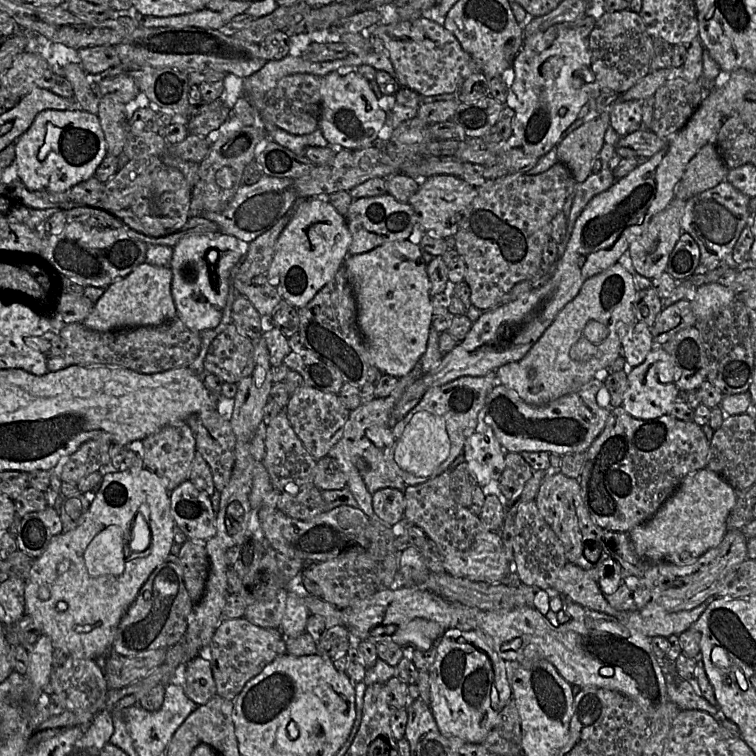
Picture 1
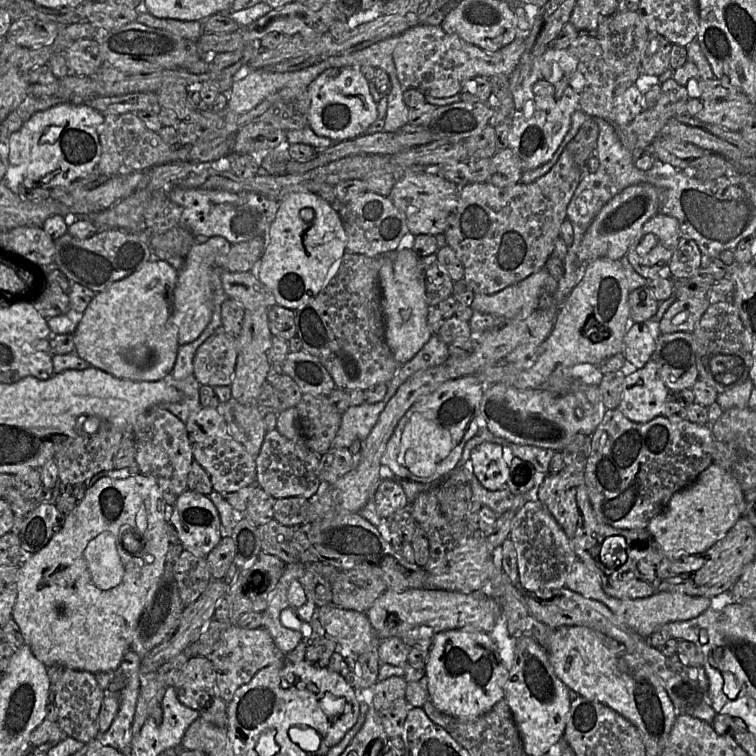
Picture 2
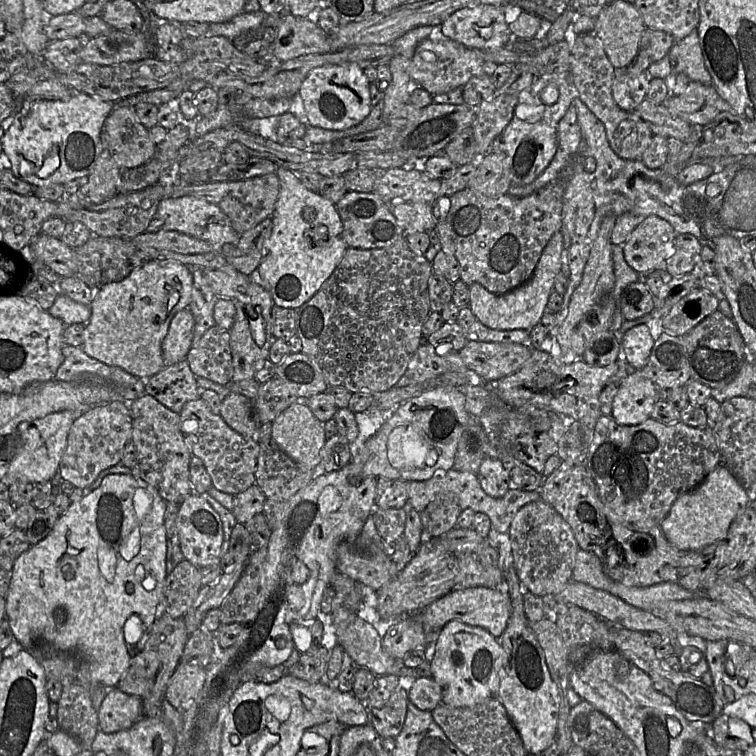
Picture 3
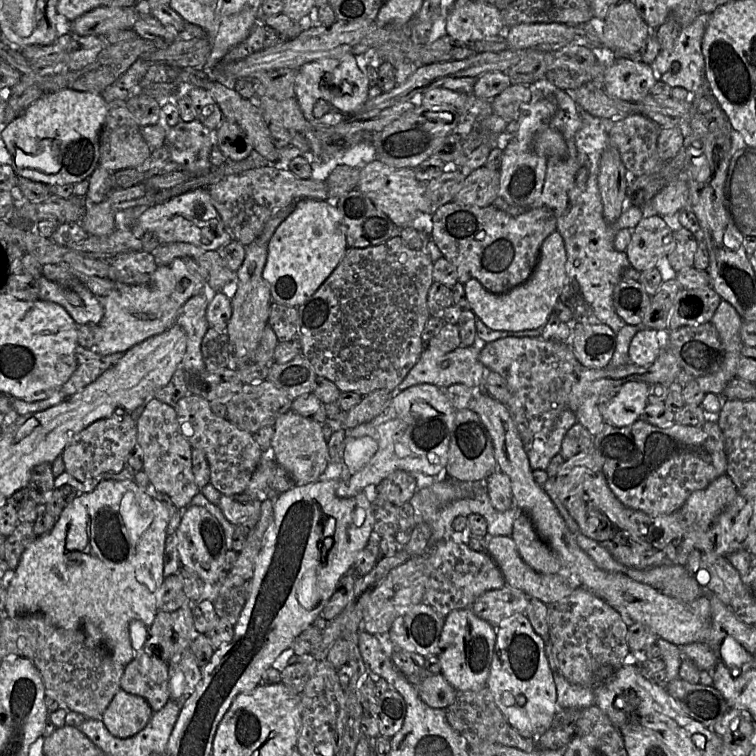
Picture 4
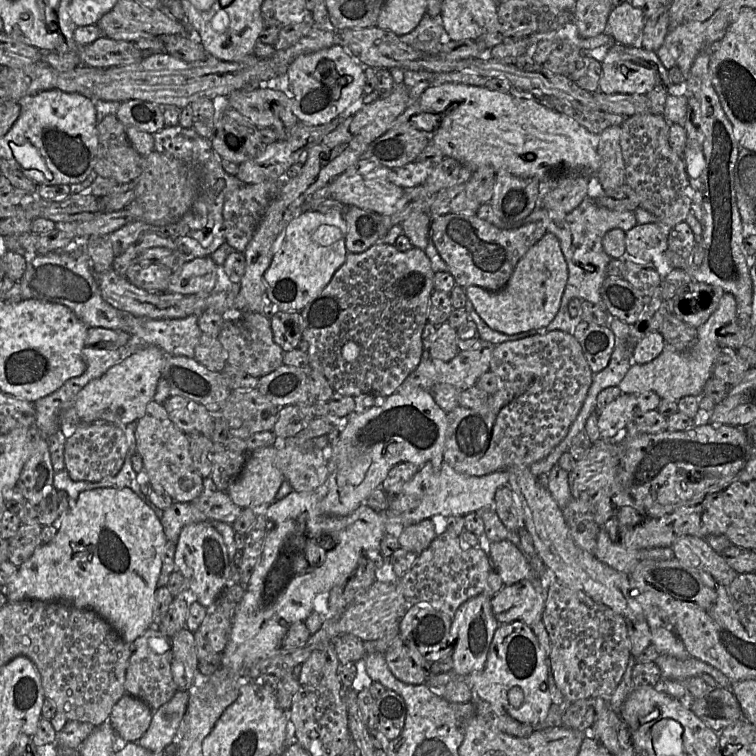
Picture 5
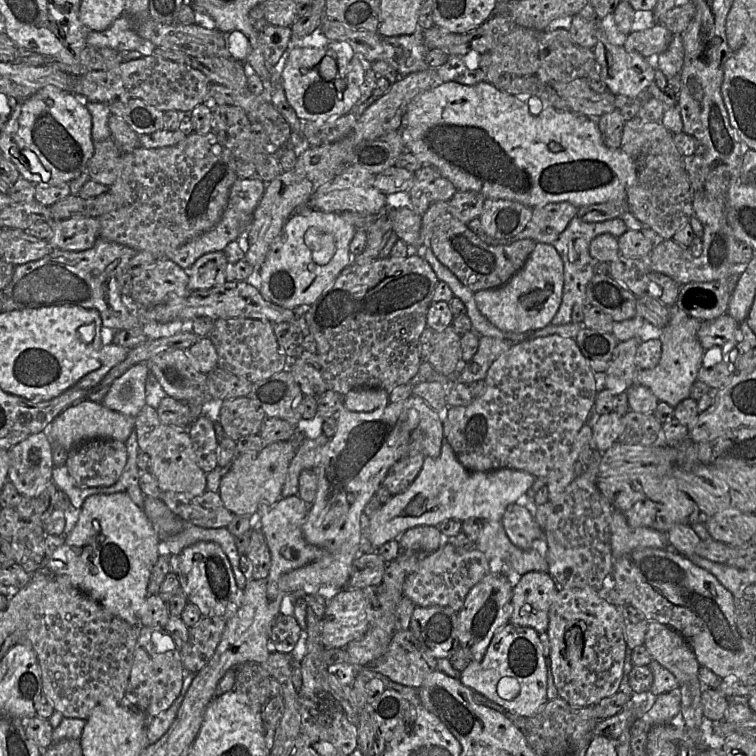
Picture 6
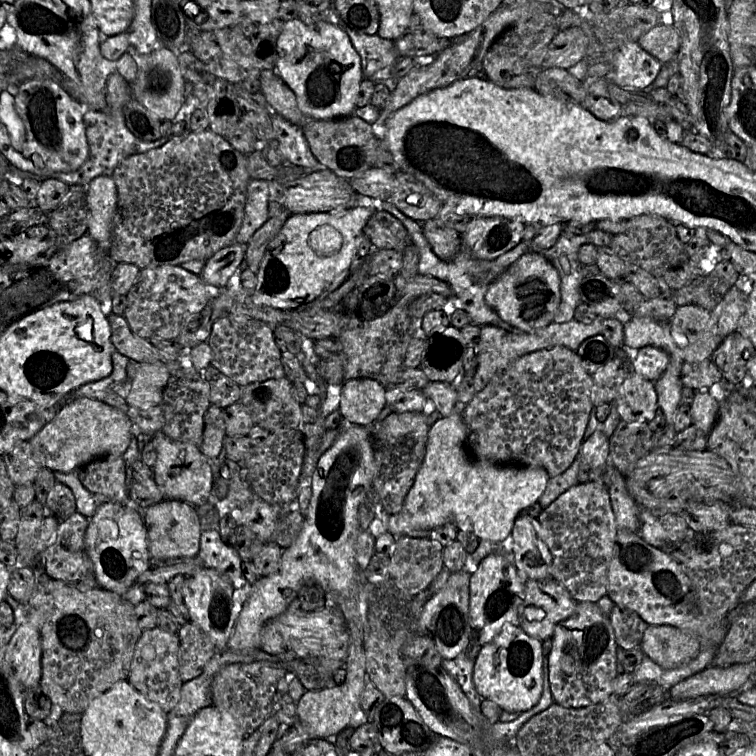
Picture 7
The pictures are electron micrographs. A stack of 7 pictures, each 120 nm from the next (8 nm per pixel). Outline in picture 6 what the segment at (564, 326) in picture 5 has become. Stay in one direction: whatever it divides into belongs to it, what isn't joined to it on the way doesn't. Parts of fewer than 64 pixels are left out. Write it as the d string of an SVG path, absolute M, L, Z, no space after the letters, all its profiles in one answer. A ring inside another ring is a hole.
M575 216L561 234L542 231L530 221L522 232L509 239L510 242L522 239L532 239L536 243L551 244L559 253L564 265L563 296L559 309L551 320L552 325L570 323L572 321L572 309L575 305L591 306L587 301L586 286L594 276L594 266L598 263L598 261L593 259L589 253L591 241L601 234L611 234L617 238L623 235L627 230L626 224L620 217L603 222L586 223Z

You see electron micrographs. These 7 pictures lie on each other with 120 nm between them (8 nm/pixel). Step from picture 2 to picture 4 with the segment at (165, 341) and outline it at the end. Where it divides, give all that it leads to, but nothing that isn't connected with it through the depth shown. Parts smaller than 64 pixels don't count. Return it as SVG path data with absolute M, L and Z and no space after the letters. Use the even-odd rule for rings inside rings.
M181 259L158 266L146 284L118 285L107 296L101 298L104 308L104 316L99 323L101 339L92 350L101 355L125 353L147 339L162 334L174 325L185 303L206 289L203 279L197 273L191 272Z

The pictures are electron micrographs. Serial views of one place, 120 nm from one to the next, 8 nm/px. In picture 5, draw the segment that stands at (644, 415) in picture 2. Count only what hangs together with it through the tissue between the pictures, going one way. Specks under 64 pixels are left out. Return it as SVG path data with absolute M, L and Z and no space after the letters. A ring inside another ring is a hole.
M621 393L598 412L598 428L601 439L617 440L625 431L636 408L637 395Z

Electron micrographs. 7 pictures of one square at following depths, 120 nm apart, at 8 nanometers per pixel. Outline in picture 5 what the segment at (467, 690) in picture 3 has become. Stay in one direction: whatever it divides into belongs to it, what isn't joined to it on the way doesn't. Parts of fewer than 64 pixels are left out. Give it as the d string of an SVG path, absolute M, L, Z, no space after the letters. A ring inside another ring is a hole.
M486 594L476 595L458 607L449 632L450 643L454 645L452 658L455 673L467 676L484 668L494 632L499 624L492 612L491 597Z

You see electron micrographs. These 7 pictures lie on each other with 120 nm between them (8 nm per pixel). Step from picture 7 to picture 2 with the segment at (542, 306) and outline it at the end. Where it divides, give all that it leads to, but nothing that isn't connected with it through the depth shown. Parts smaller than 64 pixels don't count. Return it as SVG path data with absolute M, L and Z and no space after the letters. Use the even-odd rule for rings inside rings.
M540 269L526 279L492 295L474 294L473 311L505 320L525 318L537 310L539 296L549 273Z

